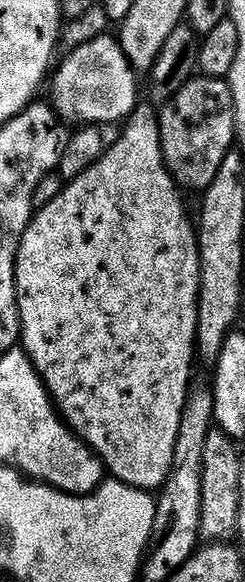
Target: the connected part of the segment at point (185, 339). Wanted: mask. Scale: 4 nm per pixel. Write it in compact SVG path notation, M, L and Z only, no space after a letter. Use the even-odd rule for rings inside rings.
M141 105L127 119L124 128L120 139L112 147L109 145L87 170L77 173L49 206L44 206L41 210L39 207L35 211L32 221L28 223L28 230L20 240L20 249L16 252L16 304L20 312L23 349L27 350L36 370L44 379L64 421L99 454L107 473L115 481L156 492L164 486L172 473L180 421L190 393L188 381L192 378L192 362L194 363L194 351L197 349L196 325L199 324L200 247L197 246L193 219L192 222L188 219L179 196L175 194L178 187L164 164L157 111Z

